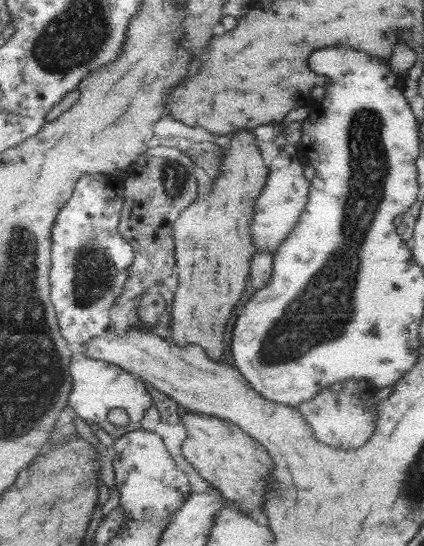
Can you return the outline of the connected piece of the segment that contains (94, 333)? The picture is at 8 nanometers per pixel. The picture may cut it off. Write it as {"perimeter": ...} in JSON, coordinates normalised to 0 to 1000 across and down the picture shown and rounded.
{"perimeter":[[[222,317],[217,321],[198,322],[193,324],[193,328],[189,328],[186,337],[179,341],[172,359],[158,368],[158,374],[149,379],[149,383],[142,385],[142,390],[132,399],[120,441],[120,549],[130,559],[144,608],[149,610],[149,615],[163,625],[163,628],[177,626],[189,630],[191,634],[198,634],[215,621],[241,614],[252,604],[252,599],[262,593],[259,566],[264,566],[264,559],[271,557],[271,553],[281,546],[281,540],[288,538],[288,531],[295,527],[295,518],[302,515],[304,493],[316,482],[321,462],[311,449],[307,449],[281,425],[285,390],[290,388],[290,379],[295,374],[295,357],[288,350],[295,344],[295,330],[285,330],[269,319],[241,321],[236,317]]]}

